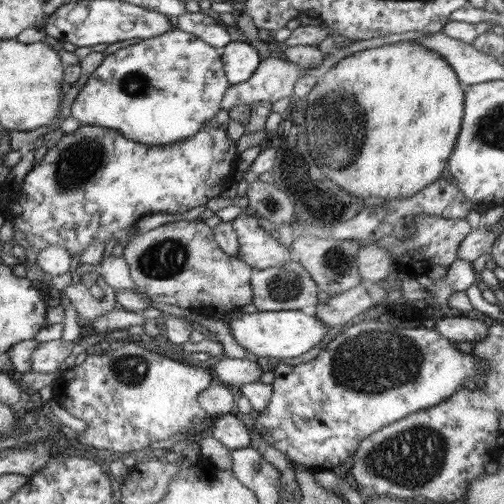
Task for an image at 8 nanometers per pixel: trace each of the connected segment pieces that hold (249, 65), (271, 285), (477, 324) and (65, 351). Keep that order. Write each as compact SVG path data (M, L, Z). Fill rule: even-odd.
M230 42L222 52L224 69L231 85L248 80L261 64L260 54L250 43Z
M296 257L283 265L253 271L253 303L259 311L302 311L313 314L316 312L319 286L310 273L298 264Z
M469 316L445 317L436 323L436 332L454 343L477 342L486 340L488 336L488 321Z
M63 338L40 343L32 354L32 371L50 373L72 354L75 343Z

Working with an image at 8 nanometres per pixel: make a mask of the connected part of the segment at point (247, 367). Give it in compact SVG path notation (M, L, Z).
M225 356L209 368L216 380L222 384L231 384L235 388L260 381L260 376L264 373L257 359L253 357L242 360Z

